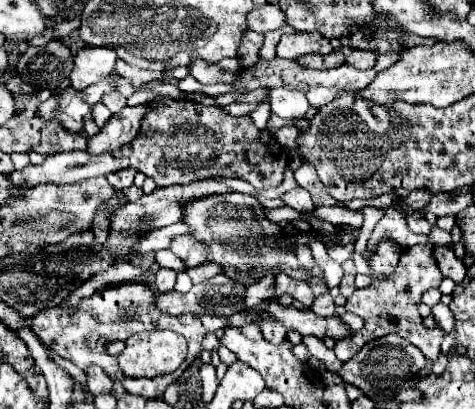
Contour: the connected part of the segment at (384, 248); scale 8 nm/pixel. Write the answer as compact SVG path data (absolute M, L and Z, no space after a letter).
M381 242L377 252L369 258L369 268L371 272L391 276L399 264L399 256L401 256L401 248L397 244Z

